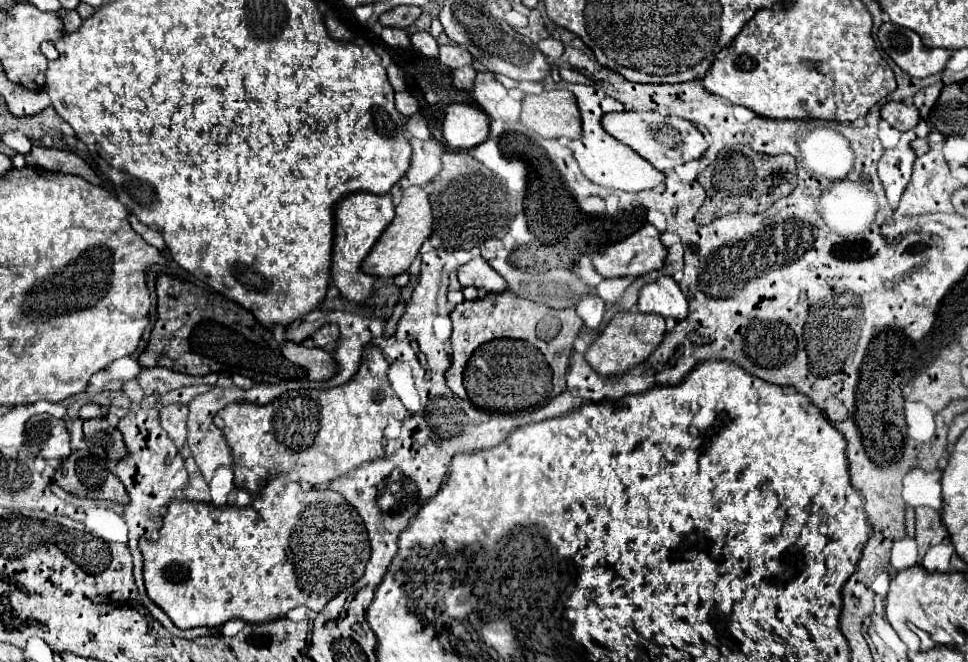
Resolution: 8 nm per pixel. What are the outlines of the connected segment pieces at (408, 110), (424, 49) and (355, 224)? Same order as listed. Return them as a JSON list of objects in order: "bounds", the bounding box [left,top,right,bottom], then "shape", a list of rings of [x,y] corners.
[{"bounds":[396,91,418,119],"shape":[[[408,91],[396,93],[396,109],[408,119],[408,117],[412,117],[414,113],[418,113],[418,99],[412,97]]]},{"bounds":[411,33,439,57],"shape":[[[414,33],[411,37],[412,47],[427,57],[437,57],[439,46],[435,39],[430,37],[430,33]]]},{"bounds":[332,193,394,301],"shape":[[[350,193],[342,197],[334,207],[334,247],[332,247],[332,283],[340,289],[340,293],[348,301],[364,301],[372,293],[374,277],[366,277],[360,273],[360,265],[368,251],[374,247],[380,233],[394,219],[394,205],[390,195],[374,195],[374,193]]]}]

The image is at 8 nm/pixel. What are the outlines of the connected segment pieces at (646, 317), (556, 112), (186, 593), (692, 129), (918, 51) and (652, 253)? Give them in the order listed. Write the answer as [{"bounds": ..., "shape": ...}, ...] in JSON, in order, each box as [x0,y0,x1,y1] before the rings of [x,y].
[{"bounds":[584,311,666,377],"shape":[[[620,311],[612,317],[612,321],[598,335],[598,339],[586,349],[584,357],[604,377],[626,373],[630,367],[644,361],[656,349],[656,345],[660,345],[664,333],[666,333],[666,327],[664,327],[662,317],[656,317],[656,315],[650,315],[650,313]]]},{"bounds":[522,91,582,137],"shape":[[[542,91],[540,95],[526,95],[522,99],[522,125],[536,131],[542,137],[582,137],[582,115],[576,97],[568,91]]]},{"bounds":[140,475,370,629],"shape":[[[276,475],[246,507],[236,507],[236,505],[216,507],[212,503],[194,503],[194,501],[186,501],[186,499],[170,501],[166,507],[164,525],[160,529],[160,539],[158,541],[150,541],[150,539],[140,541],[140,551],[144,555],[144,585],[146,585],[148,597],[174,621],[174,625],[178,629],[192,629],[192,627],[202,627],[202,625],[204,627],[220,627],[228,619],[244,619],[251,625],[268,623],[270,619],[282,617],[282,615],[286,615],[286,611],[290,611],[298,605],[304,605],[312,611],[322,611],[324,605],[332,597],[336,597],[346,587],[352,587],[352,583],[362,577],[364,567],[370,559],[370,541],[368,541],[368,533],[366,533],[362,519],[360,517],[328,517],[328,501],[332,501],[332,497],[340,497],[340,493],[336,493],[332,489],[306,489],[300,483],[288,481],[284,475]]]},{"bounds":[604,111,708,171],"shape":[[[654,111],[610,113],[608,117],[604,117],[604,129],[624,145],[632,147],[638,155],[646,157],[646,161],[650,161],[658,171],[668,171],[688,161],[700,159],[708,149],[708,143],[704,135],[696,129],[696,125],[678,117],[664,117]]]},{"bounds":[878,23,952,79],"shape":[[[884,23],[880,27],[878,41],[902,71],[918,79],[940,73],[952,57],[948,49],[922,47],[920,37],[912,29],[894,23]]]},{"bounds":[592,223,666,277],"shape":[[[648,223],[642,229],[638,229],[634,235],[626,237],[624,241],[618,241],[618,243],[598,251],[592,257],[592,265],[602,277],[626,277],[626,275],[640,277],[654,269],[660,269],[664,263],[664,257],[666,257],[666,247],[660,241],[660,233]]]}]

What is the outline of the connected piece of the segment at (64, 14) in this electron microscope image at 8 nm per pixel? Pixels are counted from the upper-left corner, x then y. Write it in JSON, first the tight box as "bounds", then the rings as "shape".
{"bounds":[58,9,82,33],"shape":[[[60,9],[60,11],[58,11],[58,17],[60,17],[62,23],[64,23],[64,33],[76,31],[76,29],[80,27],[80,23],[82,23],[82,19],[80,19],[80,15],[78,15],[76,11],[64,11],[64,9]]]}

